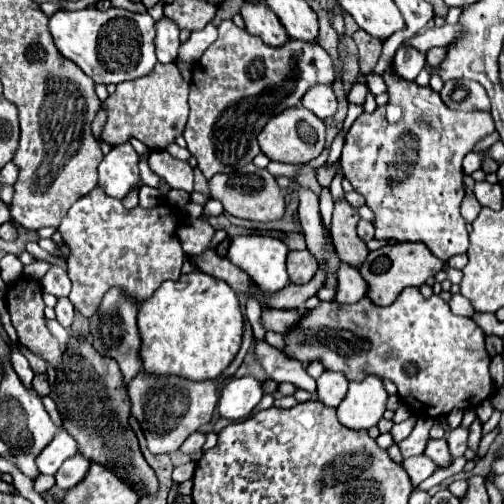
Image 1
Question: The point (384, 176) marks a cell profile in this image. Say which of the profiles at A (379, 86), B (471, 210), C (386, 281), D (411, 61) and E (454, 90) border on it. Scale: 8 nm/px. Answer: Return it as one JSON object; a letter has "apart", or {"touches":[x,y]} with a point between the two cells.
{"A":{"touches":[385,83]},"B":{"touches":[461,213]},"C":{"touches":[425,246]},"D":{"touches":[399,76]},"E":{"touches":[459,110]}}

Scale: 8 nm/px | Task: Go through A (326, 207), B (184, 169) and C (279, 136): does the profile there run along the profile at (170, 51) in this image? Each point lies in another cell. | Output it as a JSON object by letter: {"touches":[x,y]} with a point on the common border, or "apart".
{"A":"apart","B":"apart","C":"apart"}

